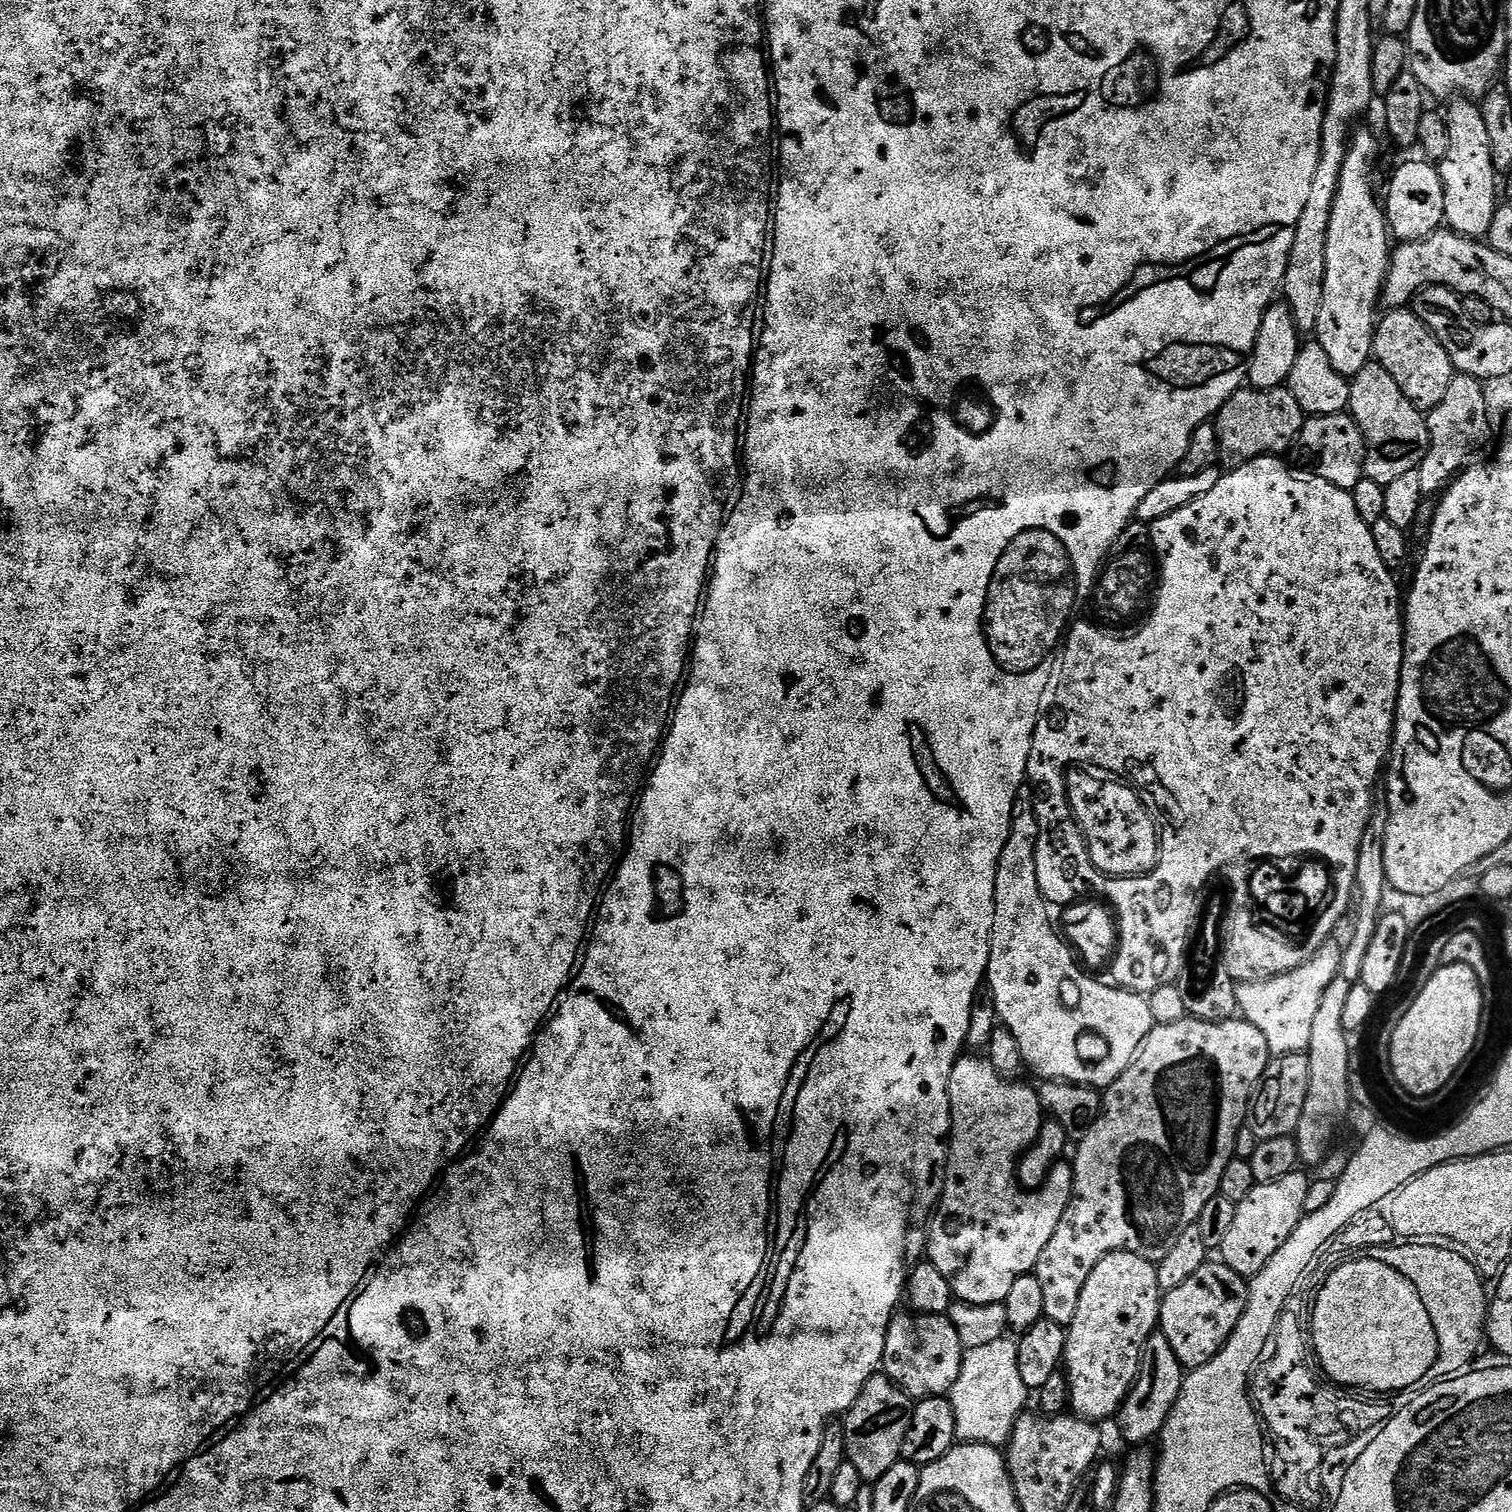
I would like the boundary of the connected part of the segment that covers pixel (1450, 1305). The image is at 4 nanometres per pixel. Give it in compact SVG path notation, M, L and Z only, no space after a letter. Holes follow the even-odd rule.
M1384 1224L1384 1236L1380 1236L1377 1248L1369 1239L1360 1246L1360 1251L1372 1253L1376 1249L1381 1260L1395 1262L1396 1268L1416 1281L1412 1289L1424 1296L1428 1313L1431 1313L1431 1324L1435 1325L1436 1332L1442 1338L1443 1363L1440 1370L1451 1374L1455 1368L1464 1365L1464 1361L1468 1361L1473 1350L1481 1347L1484 1323L1487 1325L1490 1320L1481 1272L1472 1265L1467 1255L1452 1256L1452 1252L1443 1252L1442 1248L1436 1248L1436 1244L1428 1244L1428 1248L1424 1248L1424 1244L1408 1244L1408 1248L1400 1244L1398 1250L1396 1244L1388 1248L1388 1240L1392 1240L1392 1224ZM1432 1264L1436 1267L1433 1272Z

